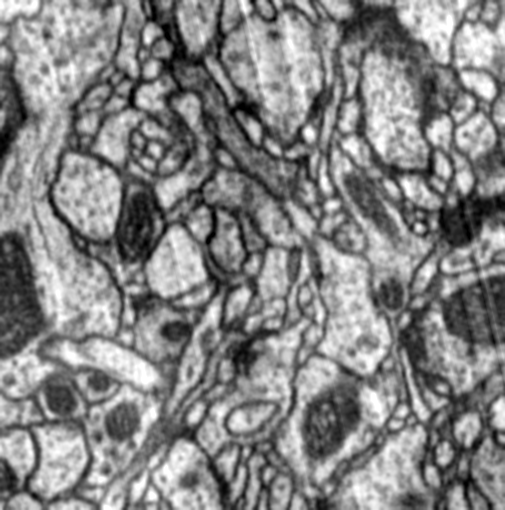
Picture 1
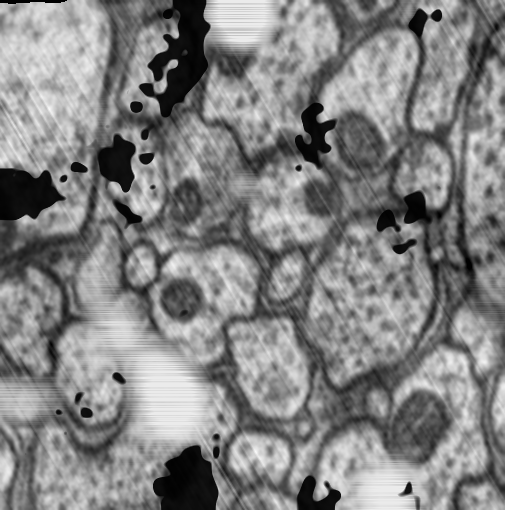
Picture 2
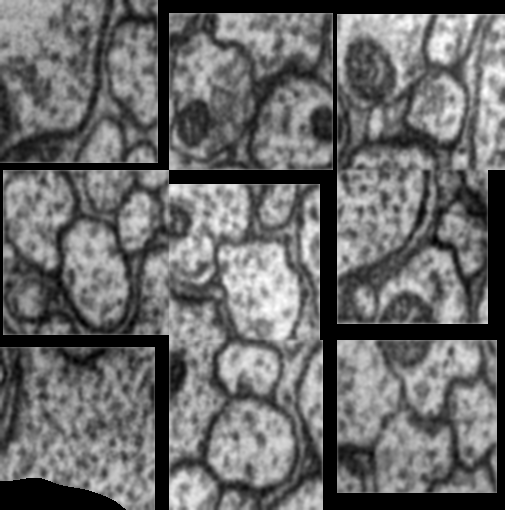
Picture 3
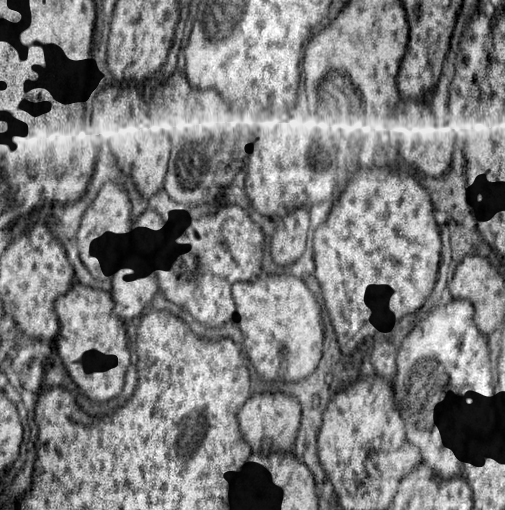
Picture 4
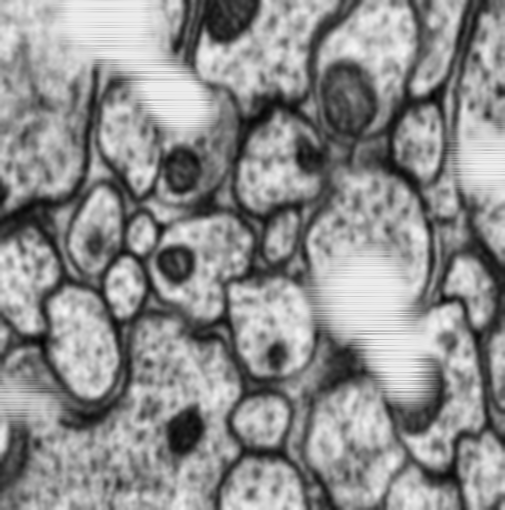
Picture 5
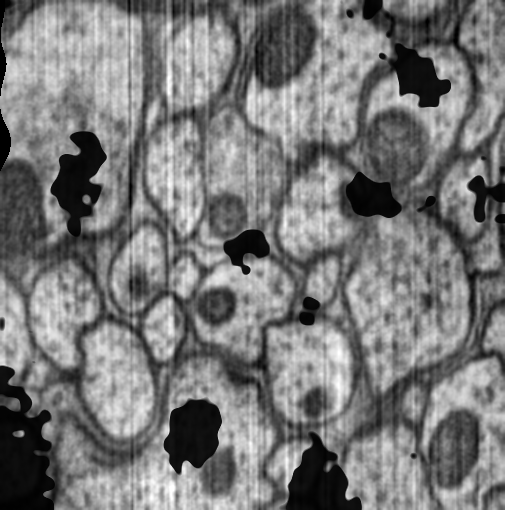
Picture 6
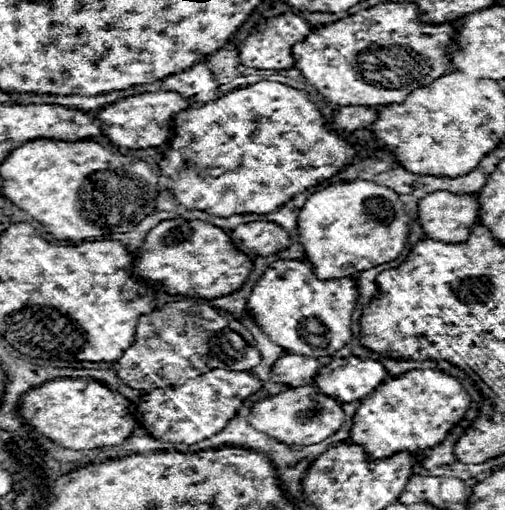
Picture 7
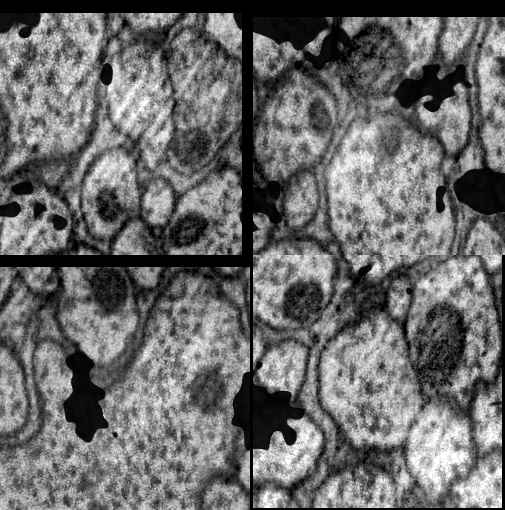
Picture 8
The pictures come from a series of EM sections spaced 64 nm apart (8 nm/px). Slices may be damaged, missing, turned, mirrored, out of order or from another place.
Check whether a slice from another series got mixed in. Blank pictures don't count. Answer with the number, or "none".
1

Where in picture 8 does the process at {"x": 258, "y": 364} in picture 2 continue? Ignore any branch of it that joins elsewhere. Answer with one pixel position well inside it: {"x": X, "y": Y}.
{"x": 290, "y": 266}

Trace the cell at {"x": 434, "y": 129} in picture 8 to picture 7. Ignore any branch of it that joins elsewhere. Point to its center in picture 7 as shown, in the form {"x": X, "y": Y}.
{"x": 142, "y": 121}

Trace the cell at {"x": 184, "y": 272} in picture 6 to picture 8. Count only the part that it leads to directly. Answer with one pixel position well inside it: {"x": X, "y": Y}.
{"x": 157, "y": 204}

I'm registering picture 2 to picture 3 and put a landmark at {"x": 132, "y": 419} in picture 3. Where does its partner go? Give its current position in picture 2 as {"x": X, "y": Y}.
{"x": 145, "y": 506}

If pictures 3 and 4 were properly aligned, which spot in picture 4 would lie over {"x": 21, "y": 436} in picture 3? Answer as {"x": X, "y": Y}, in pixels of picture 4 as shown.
{"x": 45, "y": 495}

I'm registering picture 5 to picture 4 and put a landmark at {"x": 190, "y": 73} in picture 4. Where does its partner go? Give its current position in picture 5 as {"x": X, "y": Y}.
{"x": 199, "y": 72}

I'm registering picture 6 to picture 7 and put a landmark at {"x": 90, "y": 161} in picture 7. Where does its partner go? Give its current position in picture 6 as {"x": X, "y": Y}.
{"x": 439, "y": 133}

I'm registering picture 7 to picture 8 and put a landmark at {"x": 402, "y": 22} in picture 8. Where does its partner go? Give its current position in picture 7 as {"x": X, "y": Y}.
{"x": 65, "y": 178}

